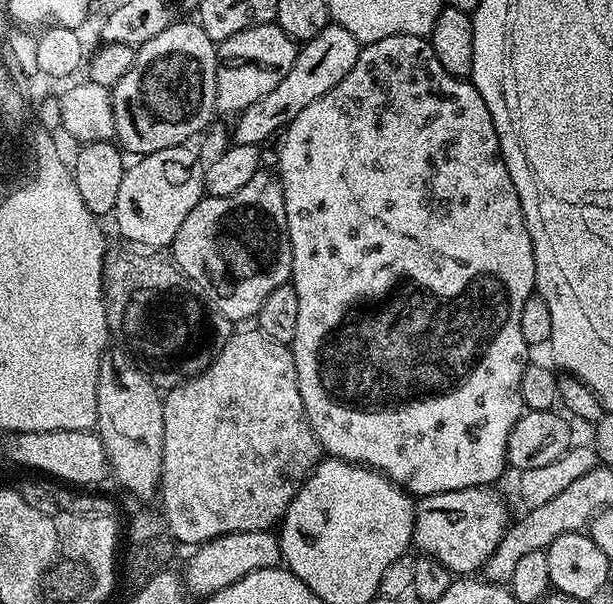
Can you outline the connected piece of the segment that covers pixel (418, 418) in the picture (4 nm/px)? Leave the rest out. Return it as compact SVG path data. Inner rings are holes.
M421 36L381 38L377 42L360 47L359 57L353 70L349 70L349 74L345 74L345 78L341 78L341 82L337 82L337 86L333 86L333 90L321 94L321 98L317 98L317 102L309 102L309 106L305 106L305 110L301 110L301 114L297 114L297 118L293 118L293 122L287 125L281 139L283 139L283 145L279 148L277 175L279 181L283 183L285 218L291 239L290 283L294 284L297 290L297 334L289 347L291 353L295 355L295 369L301 390L301 402L305 402L305 414L313 426L313 434L319 440L320 449L328 457L347 460L350 464L362 464L382 472L384 476L394 480L400 488L415 498L441 494L449 490L465 490L466 488L494 485L509 468L507 463L509 434L525 411L521 398L521 374L525 374L529 363L529 357L527 357L529 345L521 334L521 309L525 307L525 298L529 298L534 293L535 275L533 274L533 242L529 238L529 230L525 226L525 218L521 214L521 202L517 198L517 190L513 190L513 181L509 179L509 170L505 170L505 162L499 153L499 139L497 138L497 130L493 126L493 118L489 118L489 110L485 107L481 94L477 94L470 79L449 74L449 70L445 70L445 66L441 66L441 62L437 62L437 54L433 54L430 39Z

